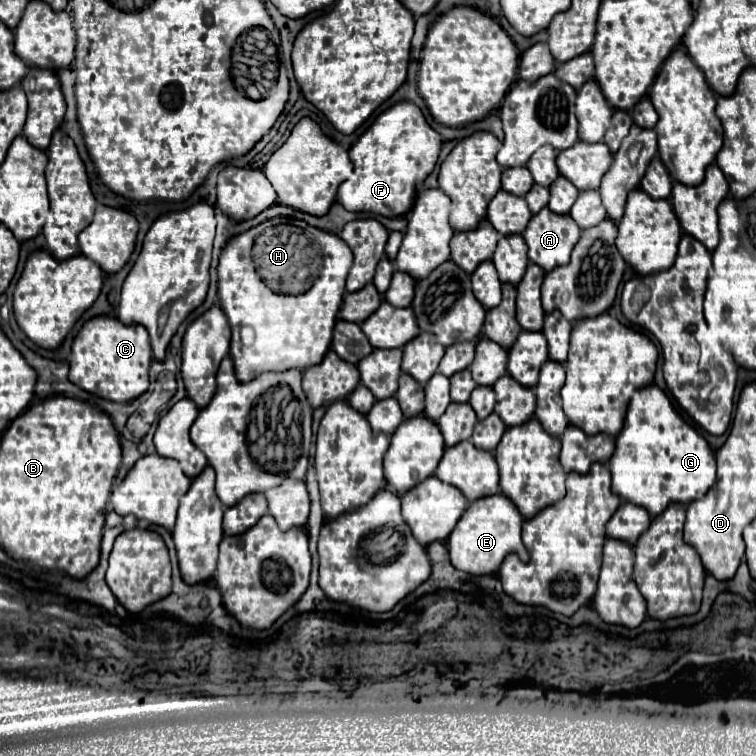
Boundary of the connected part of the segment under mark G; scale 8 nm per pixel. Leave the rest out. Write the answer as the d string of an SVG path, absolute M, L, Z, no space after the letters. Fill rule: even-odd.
M657 385L635 391L625 417L625 427L617 435L615 445L615 453L609 461L613 493L629 503L645 507L651 517L659 515L669 503L687 505L701 499L717 481L715 455L709 443L681 419L669 397Z

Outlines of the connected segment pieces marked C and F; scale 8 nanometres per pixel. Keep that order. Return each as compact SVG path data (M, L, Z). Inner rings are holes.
M105 315L89 319L77 333L69 355L69 381L81 389L109 401L133 401L149 387L151 345L143 327L123 325L119 319Z
M401 101L391 109L387 109L385 113L381 113L373 121L373 125L359 137L359 141L349 149L349 157L355 169L353 169L353 175L339 185L337 201L347 211L353 211L353 213L375 213L383 217L399 217L411 209L415 189L435 169L439 151L441 151L441 135L427 125L421 109L415 103Z

